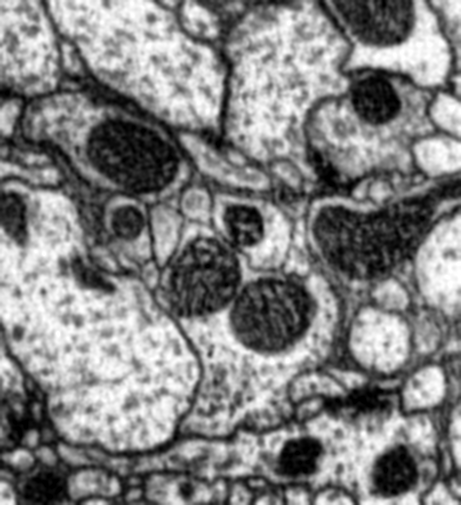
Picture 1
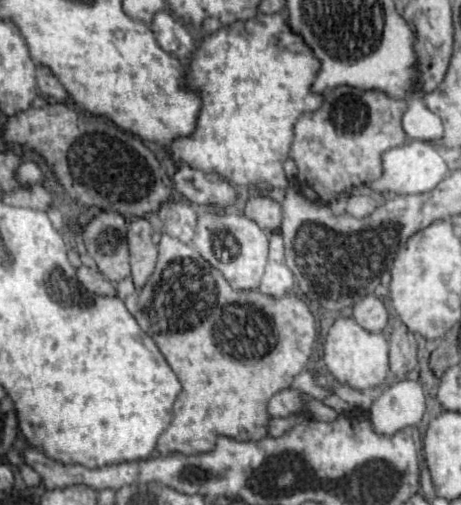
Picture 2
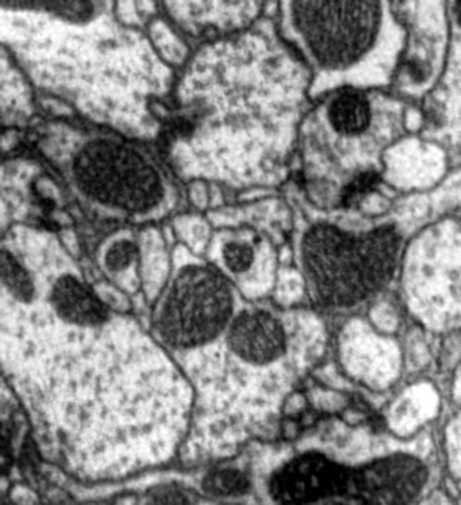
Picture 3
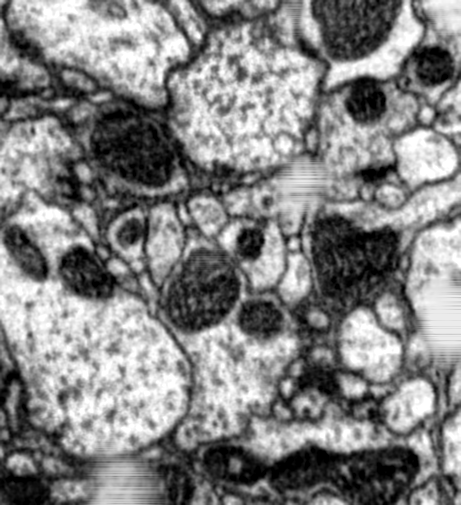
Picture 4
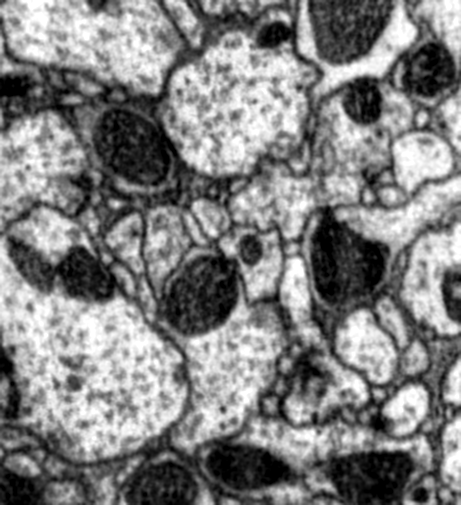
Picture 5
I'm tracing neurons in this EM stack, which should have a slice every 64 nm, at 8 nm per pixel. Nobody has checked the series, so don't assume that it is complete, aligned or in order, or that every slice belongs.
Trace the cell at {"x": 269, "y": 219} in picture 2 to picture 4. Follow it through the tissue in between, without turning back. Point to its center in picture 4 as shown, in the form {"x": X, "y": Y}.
{"x": 276, "y": 197}

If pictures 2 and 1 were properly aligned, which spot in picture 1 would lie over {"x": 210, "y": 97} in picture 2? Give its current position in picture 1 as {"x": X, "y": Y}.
{"x": 233, "y": 82}

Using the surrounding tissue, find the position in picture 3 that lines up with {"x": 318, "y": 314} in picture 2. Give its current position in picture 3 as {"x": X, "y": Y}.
{"x": 332, "y": 313}

